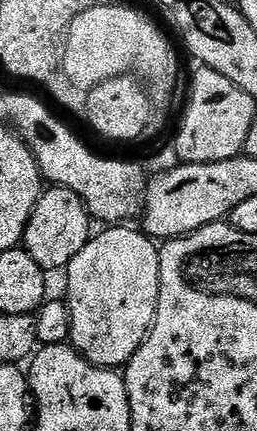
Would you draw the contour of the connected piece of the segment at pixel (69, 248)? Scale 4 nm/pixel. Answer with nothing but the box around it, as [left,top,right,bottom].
[23,187,91,269]

